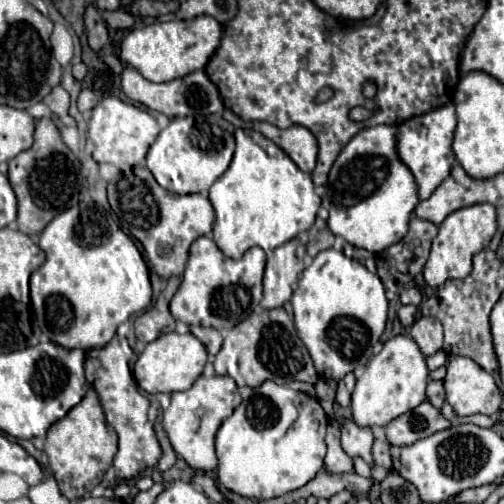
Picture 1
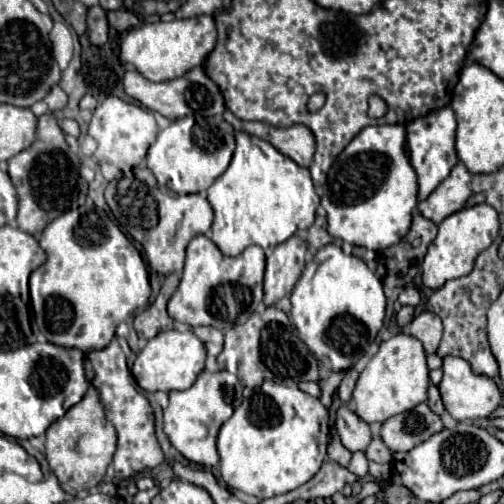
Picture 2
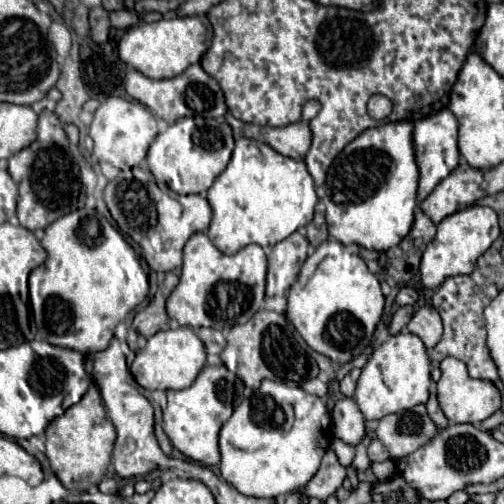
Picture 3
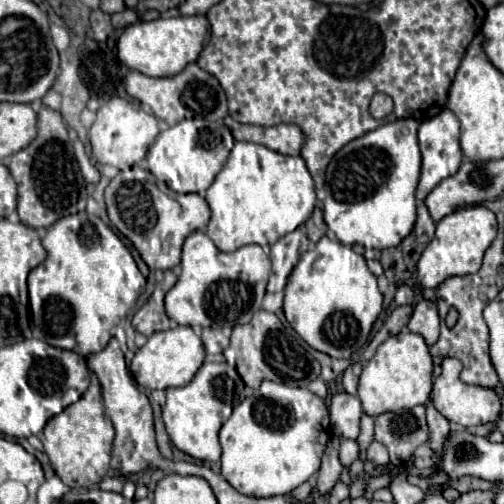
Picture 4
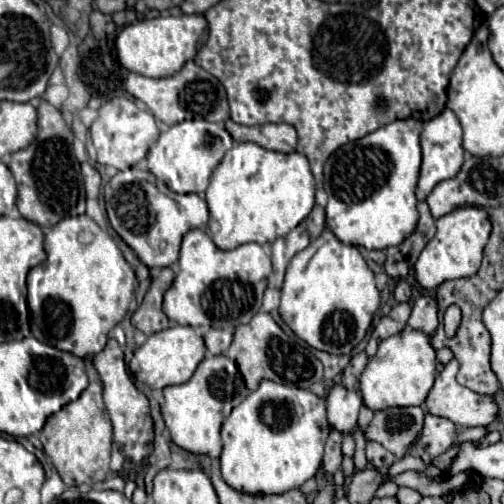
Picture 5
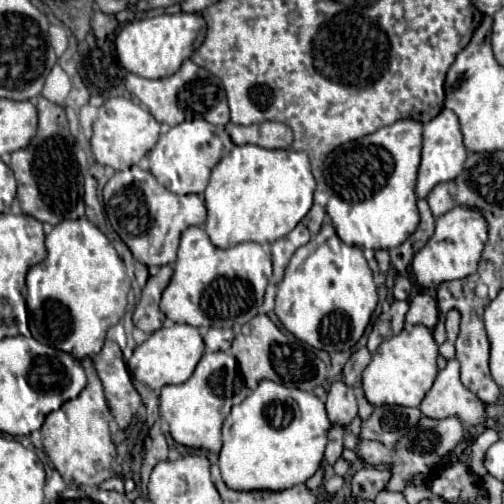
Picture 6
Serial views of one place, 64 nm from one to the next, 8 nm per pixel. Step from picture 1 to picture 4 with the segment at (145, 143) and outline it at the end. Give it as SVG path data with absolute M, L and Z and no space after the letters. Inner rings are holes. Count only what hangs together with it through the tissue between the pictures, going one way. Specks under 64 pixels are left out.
M120 96L110 98L96 116L96 122L92 124L88 136L90 136L90 144L92 144L92 154L96 156L96 160L100 164L110 164L116 166L120 170L130 168L134 164L138 164L140 160L144 160L150 144L156 140L158 136L158 122L152 114L144 112L140 108L138 102L128 102Z

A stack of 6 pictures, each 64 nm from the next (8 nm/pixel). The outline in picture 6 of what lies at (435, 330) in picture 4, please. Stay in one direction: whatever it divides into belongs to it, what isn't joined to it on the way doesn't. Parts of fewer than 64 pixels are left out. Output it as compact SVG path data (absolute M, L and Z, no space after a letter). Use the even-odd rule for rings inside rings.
M416 294L410 300L410 310L406 314L408 324L424 324L428 328L434 328L438 320L438 306L436 300L430 294Z

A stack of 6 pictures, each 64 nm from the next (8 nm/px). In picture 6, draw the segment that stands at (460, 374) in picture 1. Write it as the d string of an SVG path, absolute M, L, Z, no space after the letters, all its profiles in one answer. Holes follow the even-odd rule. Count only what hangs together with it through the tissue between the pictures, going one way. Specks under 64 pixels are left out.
M456 358L448 360L446 368L438 372L432 388L420 402L420 412L428 418L438 420L448 416L460 416L466 428L486 420L484 404L460 382L460 364Z

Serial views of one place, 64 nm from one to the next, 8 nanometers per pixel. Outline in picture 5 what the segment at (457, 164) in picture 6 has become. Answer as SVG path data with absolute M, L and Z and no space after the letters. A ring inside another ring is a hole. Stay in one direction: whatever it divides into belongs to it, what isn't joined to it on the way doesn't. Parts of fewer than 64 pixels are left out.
M446 108L446 110L442 110L436 118L428 120L428 122L424 124L424 130L422 130L422 136L420 136L420 144L422 144L422 168L420 168L416 198L418 198L418 200L426 200L426 196L432 192L432 188L434 188L438 182L456 176L456 172L460 170L460 166L462 166L462 162L464 162L462 128L460 128L460 122L458 122L456 114Z

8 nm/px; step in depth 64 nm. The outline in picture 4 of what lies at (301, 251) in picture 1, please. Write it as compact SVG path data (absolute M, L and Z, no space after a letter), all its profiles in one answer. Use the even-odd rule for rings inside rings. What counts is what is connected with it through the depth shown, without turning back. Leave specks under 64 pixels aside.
M294 230L288 236L282 236L276 244L272 244L270 260L272 274L268 280L268 292L282 292L288 280L288 274L296 266L298 258L310 248L310 240L302 230Z

